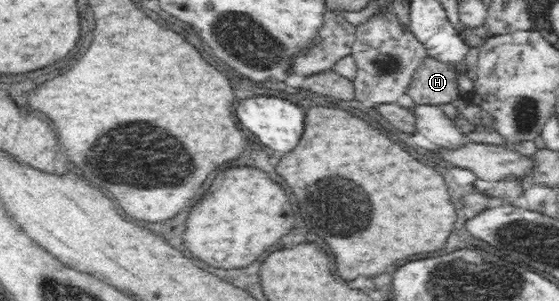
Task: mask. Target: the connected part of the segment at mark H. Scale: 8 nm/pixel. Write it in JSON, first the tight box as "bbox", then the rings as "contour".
{"bbox":[409,55,469,105],"contour":[[[428,55],[409,86],[410,99],[422,105],[451,103],[462,94],[458,88],[458,79],[460,75],[466,74],[469,64],[464,60],[456,66]]]}

